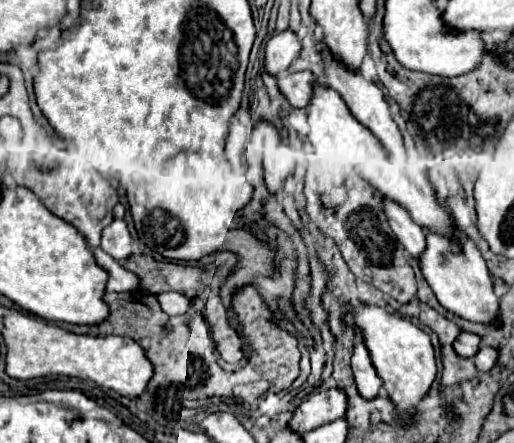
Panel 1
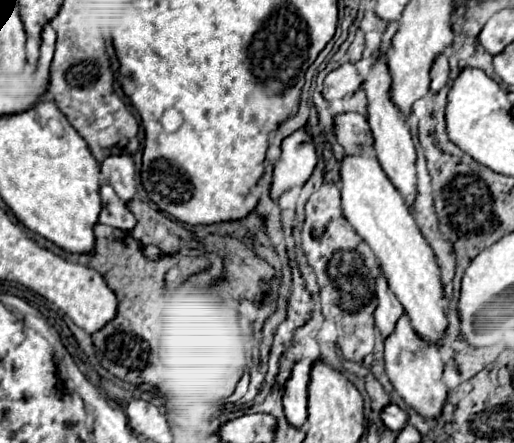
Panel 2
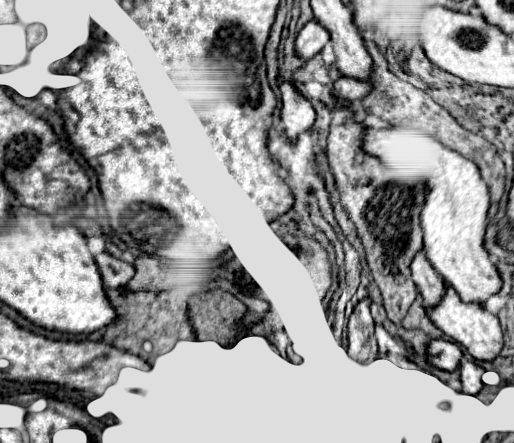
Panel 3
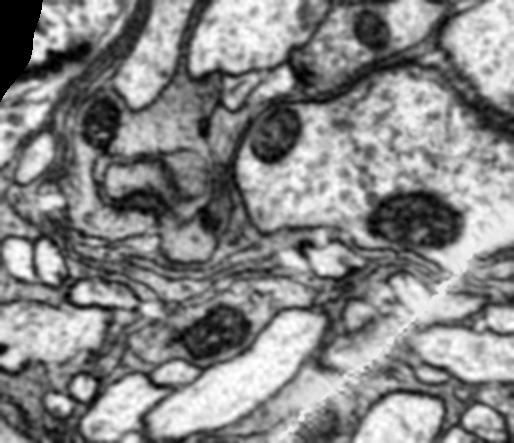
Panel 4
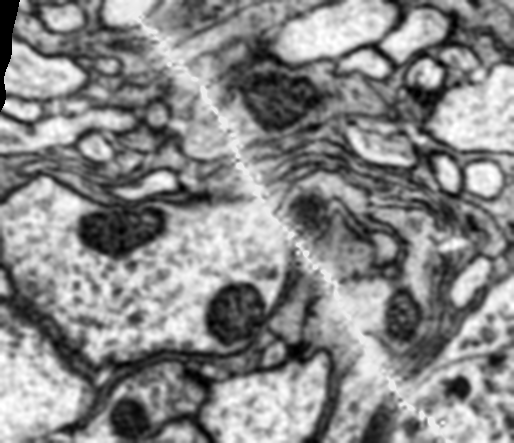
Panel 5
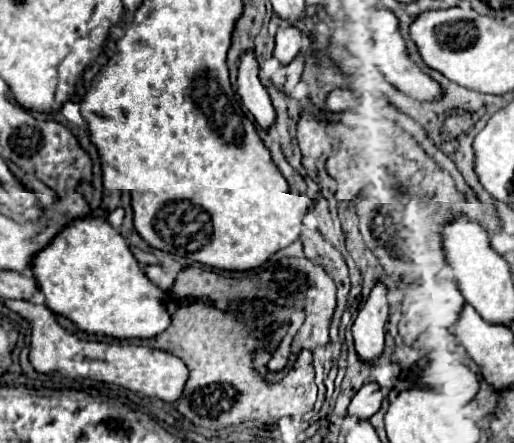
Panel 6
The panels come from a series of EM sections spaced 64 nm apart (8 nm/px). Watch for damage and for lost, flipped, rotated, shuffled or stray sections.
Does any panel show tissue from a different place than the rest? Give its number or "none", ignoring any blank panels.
none

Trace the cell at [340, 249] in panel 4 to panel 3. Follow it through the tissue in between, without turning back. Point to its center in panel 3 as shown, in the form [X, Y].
[297, 116]

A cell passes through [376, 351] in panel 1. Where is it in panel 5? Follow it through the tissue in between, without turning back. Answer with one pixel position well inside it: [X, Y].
[502, 114]

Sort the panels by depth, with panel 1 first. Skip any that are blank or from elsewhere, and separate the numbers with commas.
1, 2, 4, 3, 5, 6

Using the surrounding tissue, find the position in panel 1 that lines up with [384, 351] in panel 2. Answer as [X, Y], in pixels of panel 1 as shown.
[429, 286]

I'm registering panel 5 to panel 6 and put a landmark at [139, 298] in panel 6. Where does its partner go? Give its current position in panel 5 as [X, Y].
[297, 370]

